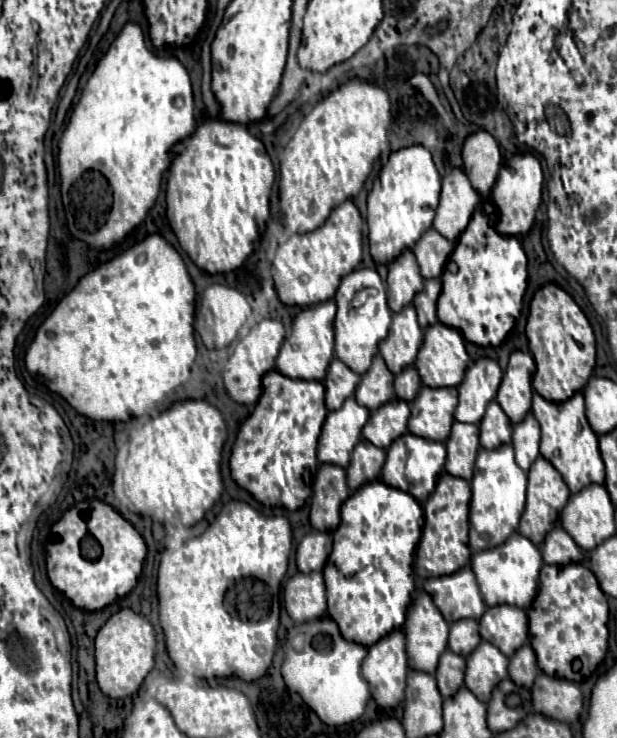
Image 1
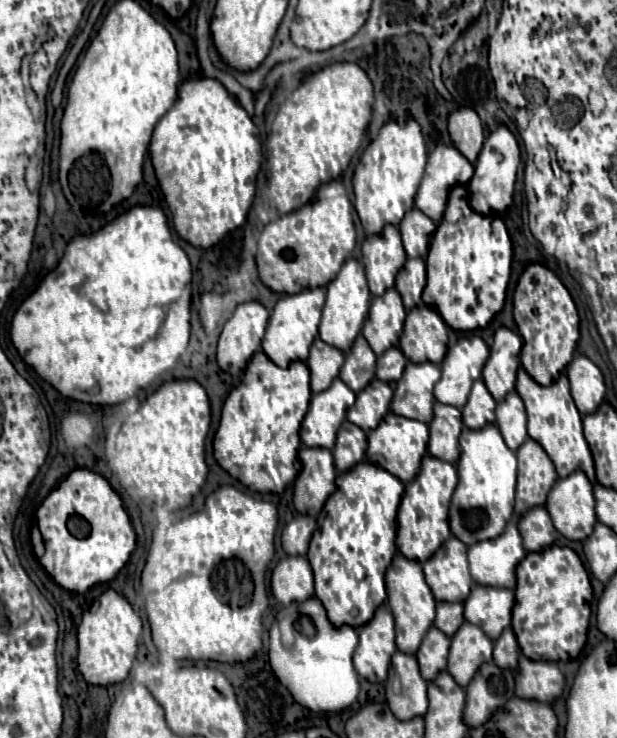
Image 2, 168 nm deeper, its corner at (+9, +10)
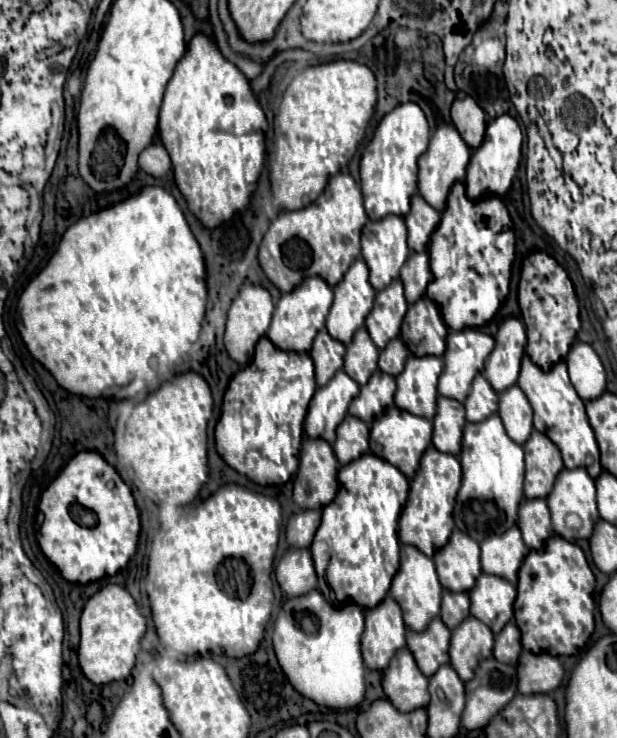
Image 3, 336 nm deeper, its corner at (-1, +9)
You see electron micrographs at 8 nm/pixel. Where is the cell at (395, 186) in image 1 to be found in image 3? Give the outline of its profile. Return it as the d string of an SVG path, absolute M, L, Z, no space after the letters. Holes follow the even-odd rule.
M414 102L402 104L386 114L376 132L372 142L366 146L362 160L360 160L360 186L364 194L364 208L370 220L386 218L388 214L406 216L410 210L410 200L416 194L416 174L418 174L418 160L424 150L428 150L430 142L430 128L422 108Z

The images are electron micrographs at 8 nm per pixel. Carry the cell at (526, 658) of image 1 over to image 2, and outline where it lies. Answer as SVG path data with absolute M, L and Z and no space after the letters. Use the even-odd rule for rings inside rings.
M506 627L502 631L502 635L494 641L492 659L500 669L516 669L518 667L518 657L520 657L518 641L514 637L514 631L510 627Z

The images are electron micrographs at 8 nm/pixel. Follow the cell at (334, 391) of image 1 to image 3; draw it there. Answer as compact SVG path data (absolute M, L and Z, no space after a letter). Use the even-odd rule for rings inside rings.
M328 330L318 332L318 336L312 344L312 350L310 350L318 386L326 386L328 378L332 378L332 374L336 374L336 370L342 370L344 354L346 354L346 346L342 342L334 340L328 334Z

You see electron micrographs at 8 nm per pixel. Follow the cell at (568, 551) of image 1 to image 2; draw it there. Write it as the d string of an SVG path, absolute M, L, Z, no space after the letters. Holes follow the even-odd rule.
M532 507L524 515L518 517L518 531L522 535L522 543L526 551L538 551L546 545L552 545L558 537L550 515L544 507Z

